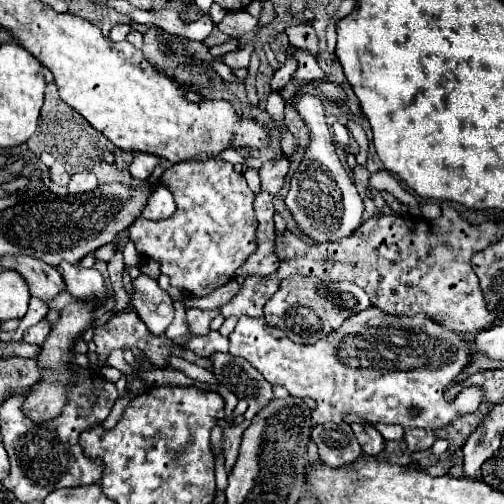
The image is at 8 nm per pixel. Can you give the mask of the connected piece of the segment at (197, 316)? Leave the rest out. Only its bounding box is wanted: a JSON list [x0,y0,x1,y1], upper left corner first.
[186,308,220,334]

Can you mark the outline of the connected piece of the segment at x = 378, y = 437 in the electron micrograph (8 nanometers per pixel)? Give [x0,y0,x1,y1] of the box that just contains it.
[352,424,384,456]

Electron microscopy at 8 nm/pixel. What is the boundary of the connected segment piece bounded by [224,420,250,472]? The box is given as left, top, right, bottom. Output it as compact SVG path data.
M244 420L240 426L236 428L224 428L224 458L226 458L226 472L230 472L230 468L236 462L238 456L238 446L240 446L240 438L242 432L250 426L250 420Z

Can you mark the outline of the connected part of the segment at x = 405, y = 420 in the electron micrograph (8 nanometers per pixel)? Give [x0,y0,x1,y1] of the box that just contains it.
[230,306,478,430]

